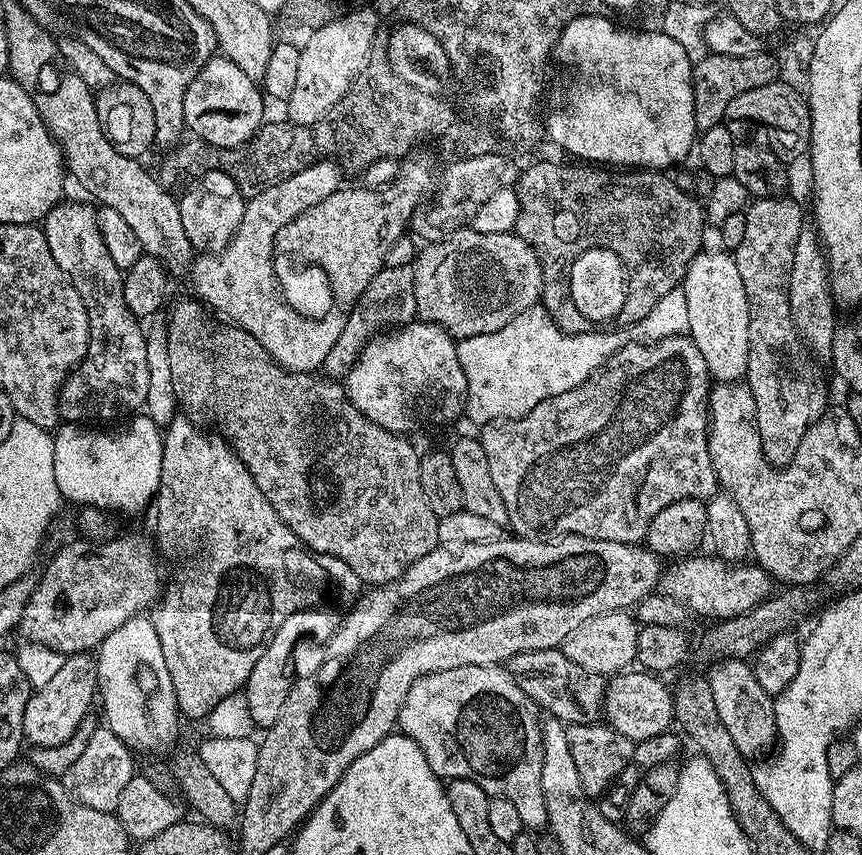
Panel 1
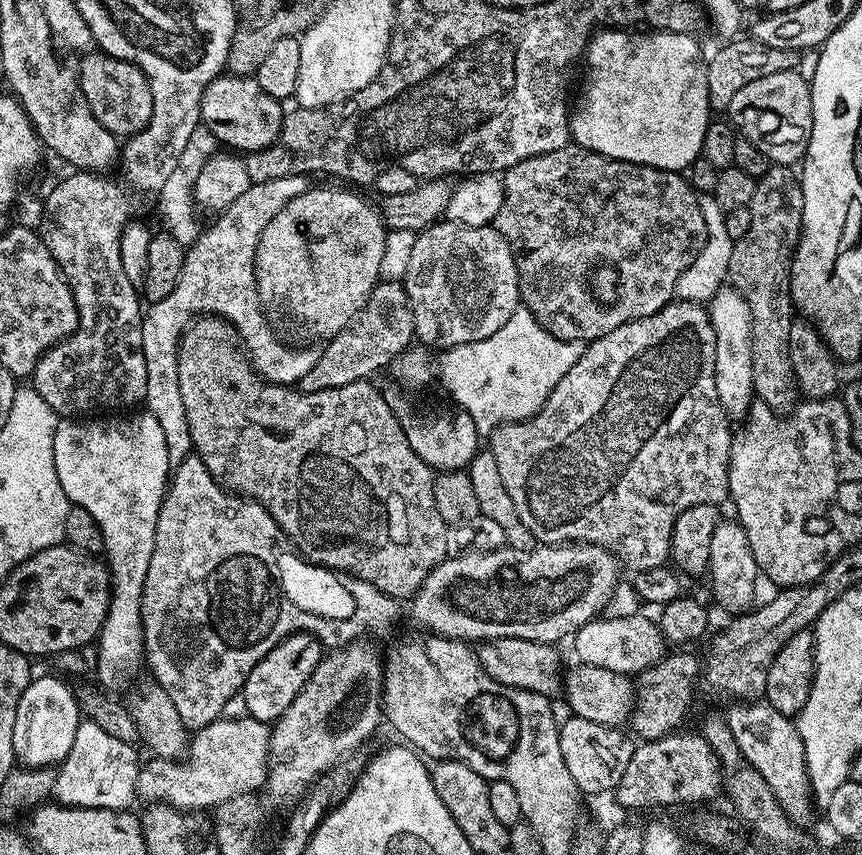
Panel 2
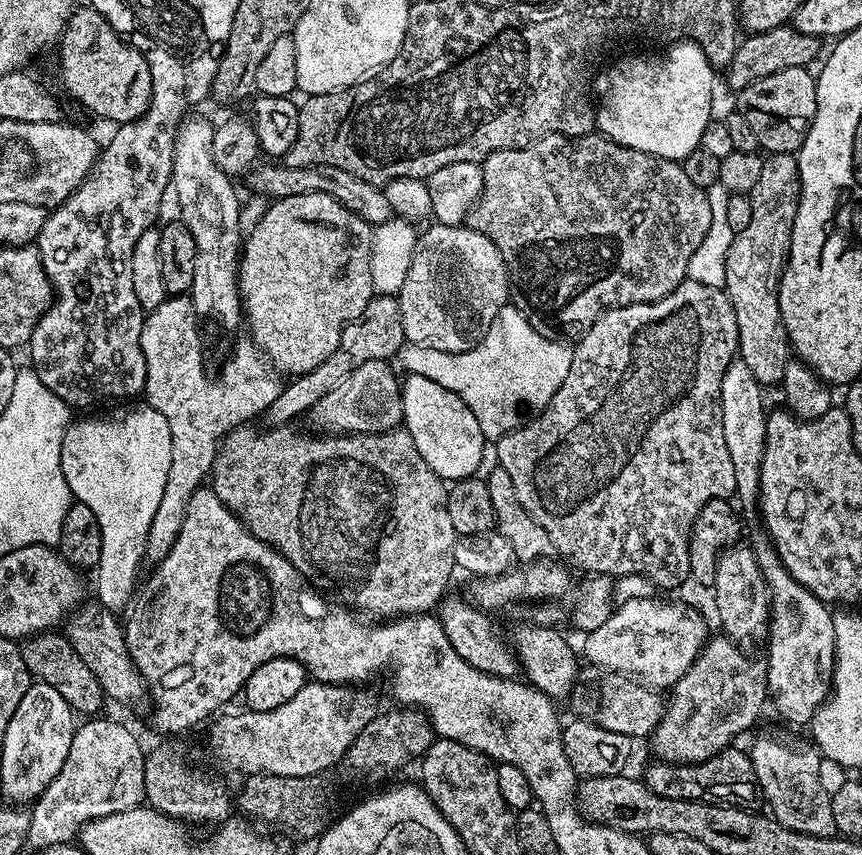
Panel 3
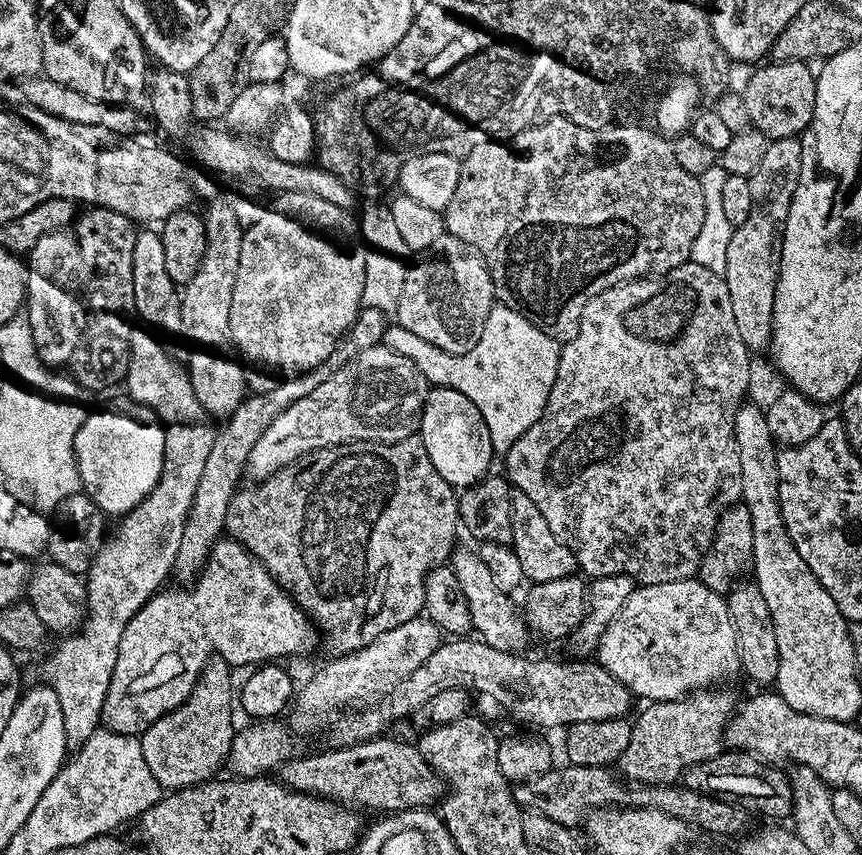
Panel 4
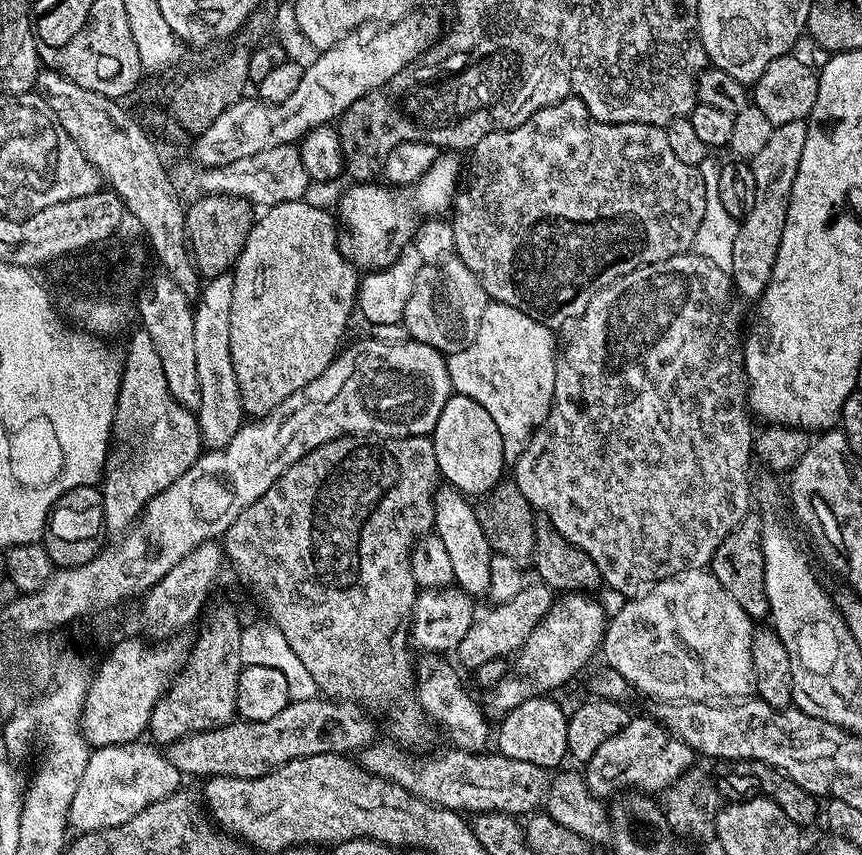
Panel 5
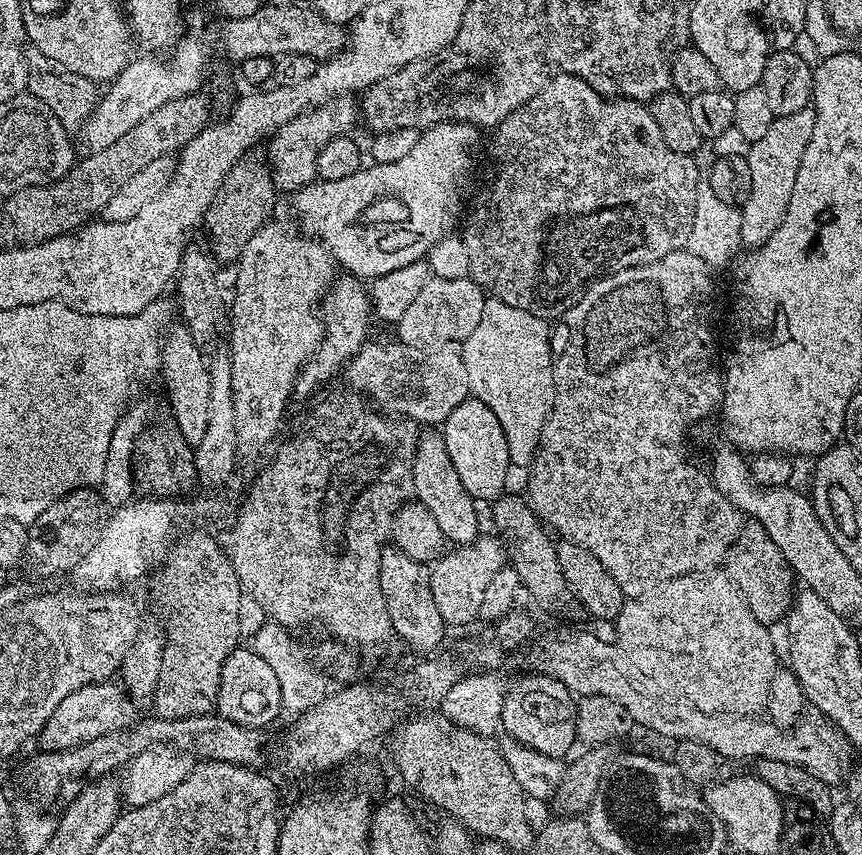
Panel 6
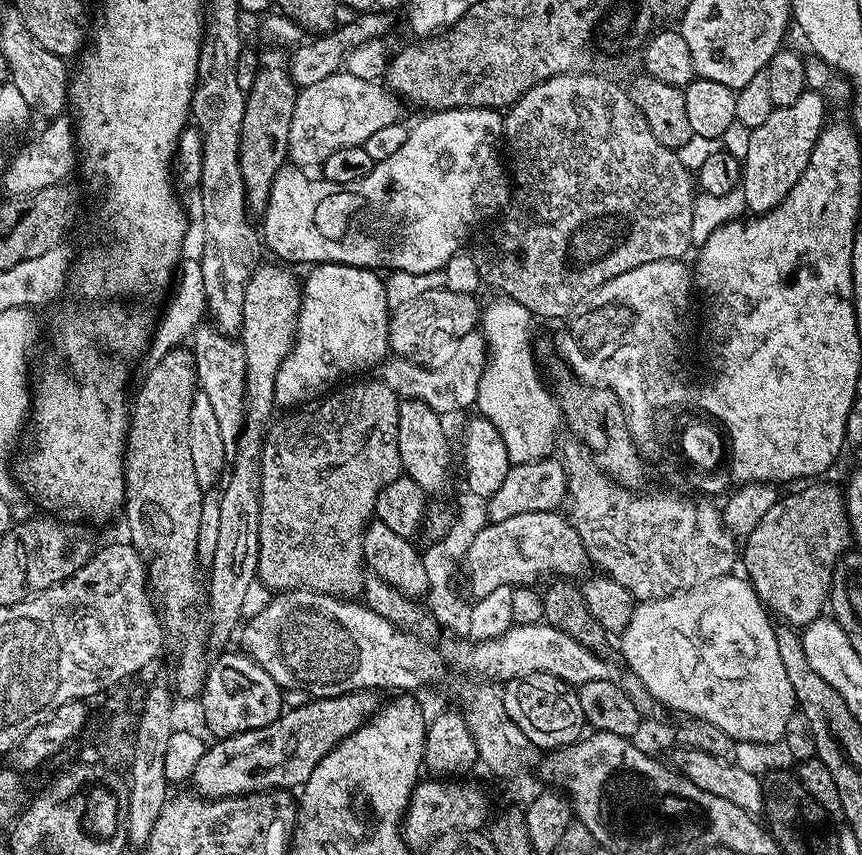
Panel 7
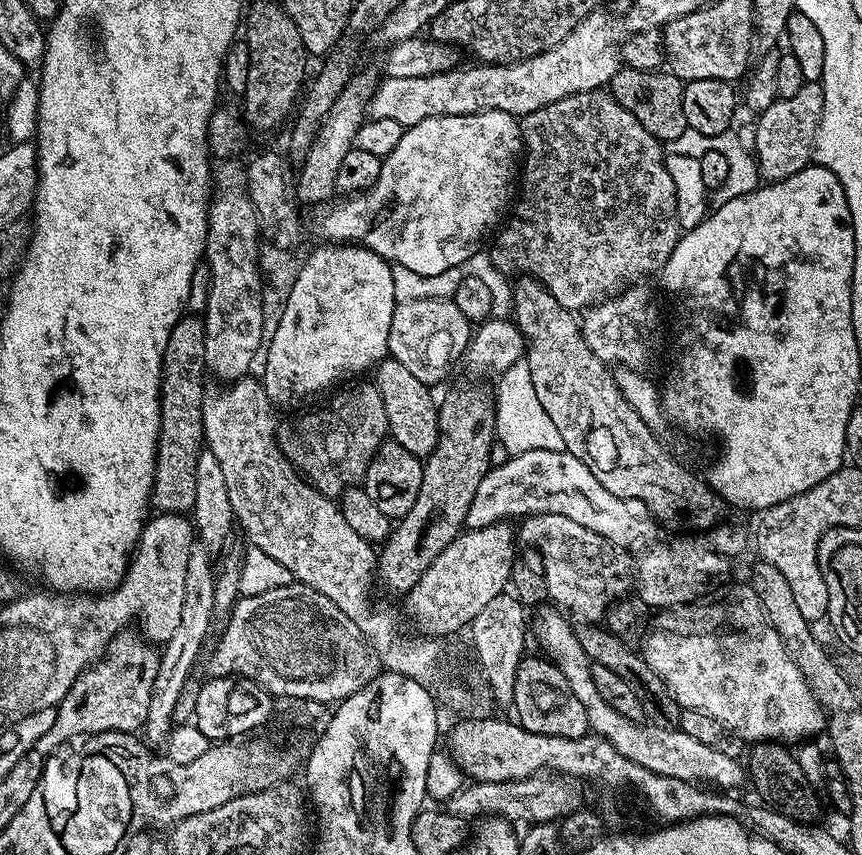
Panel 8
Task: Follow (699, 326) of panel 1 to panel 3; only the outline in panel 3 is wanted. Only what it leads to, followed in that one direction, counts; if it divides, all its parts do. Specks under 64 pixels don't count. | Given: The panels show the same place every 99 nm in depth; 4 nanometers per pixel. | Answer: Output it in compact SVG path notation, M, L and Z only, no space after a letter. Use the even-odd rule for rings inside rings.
M734 359L726 366L726 374L722 374L722 390L720 391L720 413L722 426L726 434L726 450L730 450L730 458L734 462L735 495L740 496L739 507L755 513L760 495L760 467L766 442L766 422L768 412L764 408L765 389L750 374L750 366L740 359Z

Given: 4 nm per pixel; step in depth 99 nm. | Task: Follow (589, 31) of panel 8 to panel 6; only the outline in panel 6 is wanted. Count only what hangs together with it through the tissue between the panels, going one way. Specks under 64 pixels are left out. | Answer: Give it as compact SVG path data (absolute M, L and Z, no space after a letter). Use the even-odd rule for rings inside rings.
M345 94L328 101L327 104L321 104L307 114L291 120L268 142L270 144L266 163L272 169L272 181L281 193L295 194L317 179L316 159L318 154L322 154L322 146L326 146L326 142L334 138L349 135L356 120L358 124L358 104L352 100L355 99Z

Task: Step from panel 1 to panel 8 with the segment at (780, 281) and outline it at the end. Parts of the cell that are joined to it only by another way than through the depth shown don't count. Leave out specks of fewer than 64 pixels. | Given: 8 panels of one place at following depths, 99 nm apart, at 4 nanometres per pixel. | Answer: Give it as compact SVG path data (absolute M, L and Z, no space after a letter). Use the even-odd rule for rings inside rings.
M805 83L794 98L777 98L765 112L759 113L756 124L756 148L754 155L756 165L760 168L761 181L771 182L785 180L794 174L803 172L812 159L812 143L822 118L822 102L824 101L824 88L817 83Z

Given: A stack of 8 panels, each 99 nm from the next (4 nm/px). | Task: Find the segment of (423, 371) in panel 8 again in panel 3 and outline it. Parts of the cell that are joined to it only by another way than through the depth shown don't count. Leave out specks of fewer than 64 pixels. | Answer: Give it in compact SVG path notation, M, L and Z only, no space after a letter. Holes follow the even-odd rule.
M433 223L431 227L417 235L414 258L398 294L404 338L407 343L426 346L430 350L465 352L482 342L498 310L509 303L508 271L502 262L502 254L498 254L498 246L494 246L486 234L464 224Z

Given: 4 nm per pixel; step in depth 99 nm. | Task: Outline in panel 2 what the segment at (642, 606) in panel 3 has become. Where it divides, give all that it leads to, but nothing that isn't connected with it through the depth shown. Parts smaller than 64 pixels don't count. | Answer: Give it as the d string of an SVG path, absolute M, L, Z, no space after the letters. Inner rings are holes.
M644 614L626 618L597 618L586 622L574 633L576 660L582 664L598 666L611 672L643 674L660 663L666 655L666 637L655 619L647 620Z

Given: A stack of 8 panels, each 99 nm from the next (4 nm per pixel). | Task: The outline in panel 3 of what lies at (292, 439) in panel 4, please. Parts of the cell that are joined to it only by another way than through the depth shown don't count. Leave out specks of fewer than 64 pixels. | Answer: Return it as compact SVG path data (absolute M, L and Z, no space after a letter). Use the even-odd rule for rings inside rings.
M387 360L368 361L353 370L340 385L326 394L310 409L312 424L320 434L359 434L362 432L390 432L401 427L403 404L401 377L392 373Z

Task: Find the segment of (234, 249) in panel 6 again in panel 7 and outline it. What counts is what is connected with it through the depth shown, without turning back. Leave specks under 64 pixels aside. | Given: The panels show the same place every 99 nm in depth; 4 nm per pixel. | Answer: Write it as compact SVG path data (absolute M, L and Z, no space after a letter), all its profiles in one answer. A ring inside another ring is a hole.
M265 47L260 52L258 78L254 78L254 86L250 86L244 98L240 131L240 165L248 206L256 214L263 213L267 207L274 178L288 160L290 118L294 118L294 102L298 91L290 78L288 57L289 53L283 47Z

